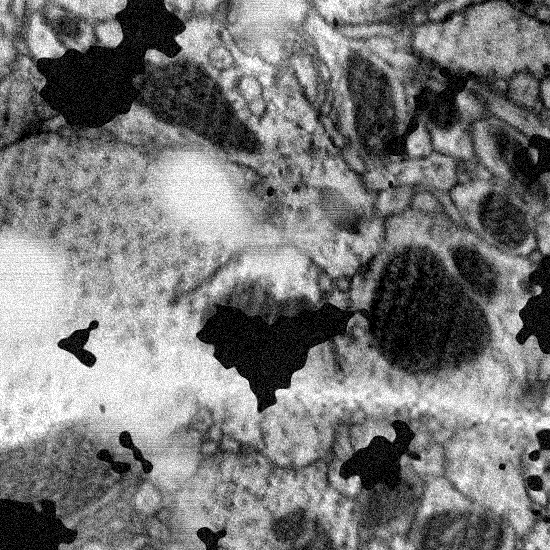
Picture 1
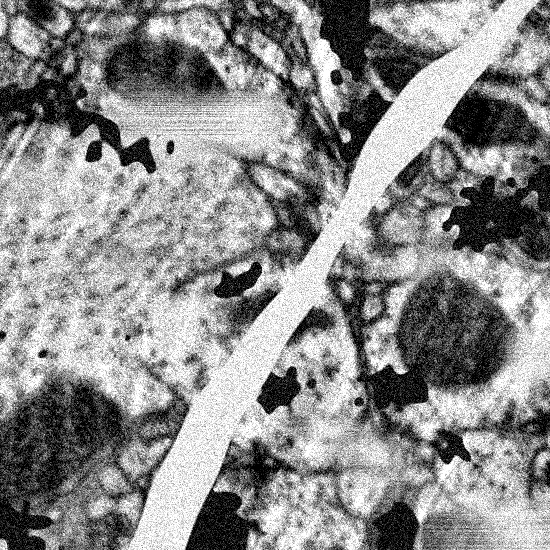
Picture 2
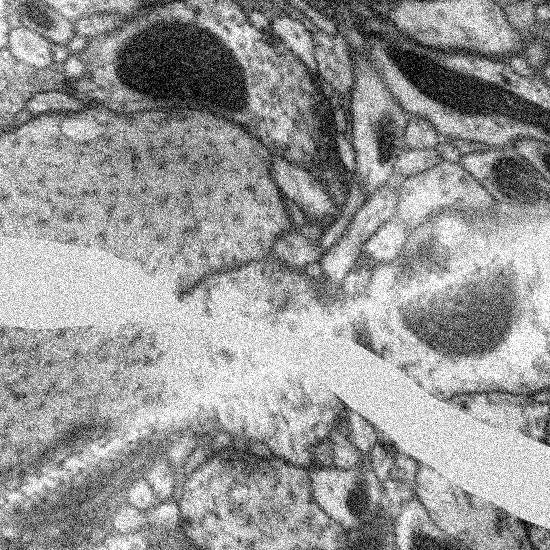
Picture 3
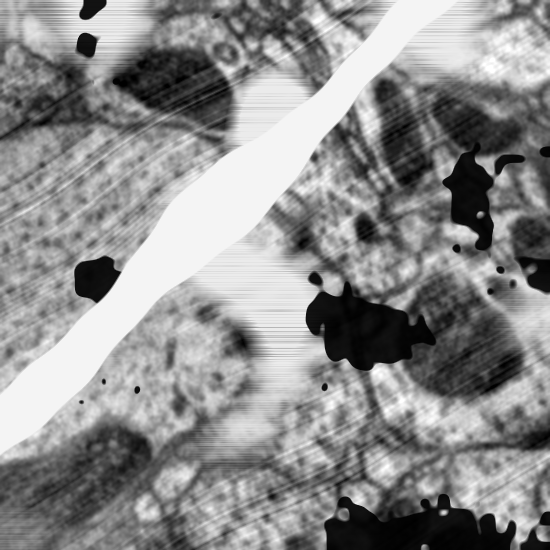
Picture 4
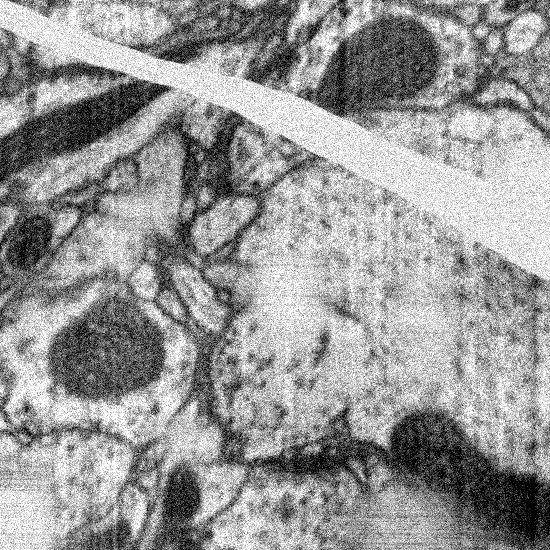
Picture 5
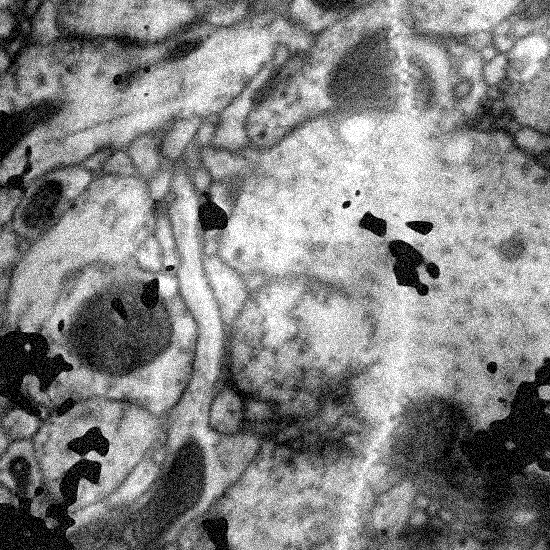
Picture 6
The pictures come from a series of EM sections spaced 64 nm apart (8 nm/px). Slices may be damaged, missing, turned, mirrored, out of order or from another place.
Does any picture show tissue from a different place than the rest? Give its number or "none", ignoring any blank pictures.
none

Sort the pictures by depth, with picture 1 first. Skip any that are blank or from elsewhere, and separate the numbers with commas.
1, 4, 2, 3, 5, 6

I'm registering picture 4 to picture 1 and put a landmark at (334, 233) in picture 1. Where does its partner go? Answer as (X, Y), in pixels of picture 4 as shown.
(363, 255)

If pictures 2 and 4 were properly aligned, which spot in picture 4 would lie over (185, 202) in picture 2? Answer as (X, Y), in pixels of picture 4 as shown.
(173, 185)

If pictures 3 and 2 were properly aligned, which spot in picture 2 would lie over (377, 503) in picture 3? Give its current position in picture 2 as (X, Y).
(394, 490)

